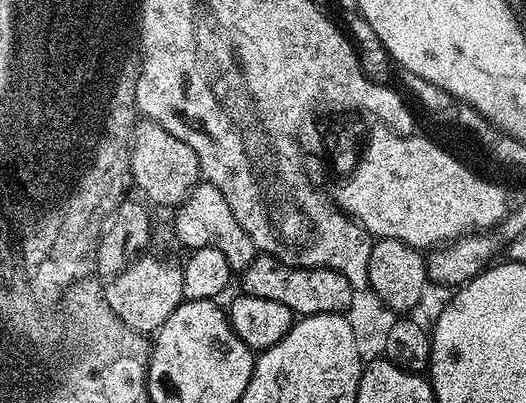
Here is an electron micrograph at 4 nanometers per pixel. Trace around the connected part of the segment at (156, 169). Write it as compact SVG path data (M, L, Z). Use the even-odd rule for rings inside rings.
M144 118L137 121L129 143L132 183L153 203L168 208L174 207L186 198L192 187L198 185L202 170L193 148L155 122Z

